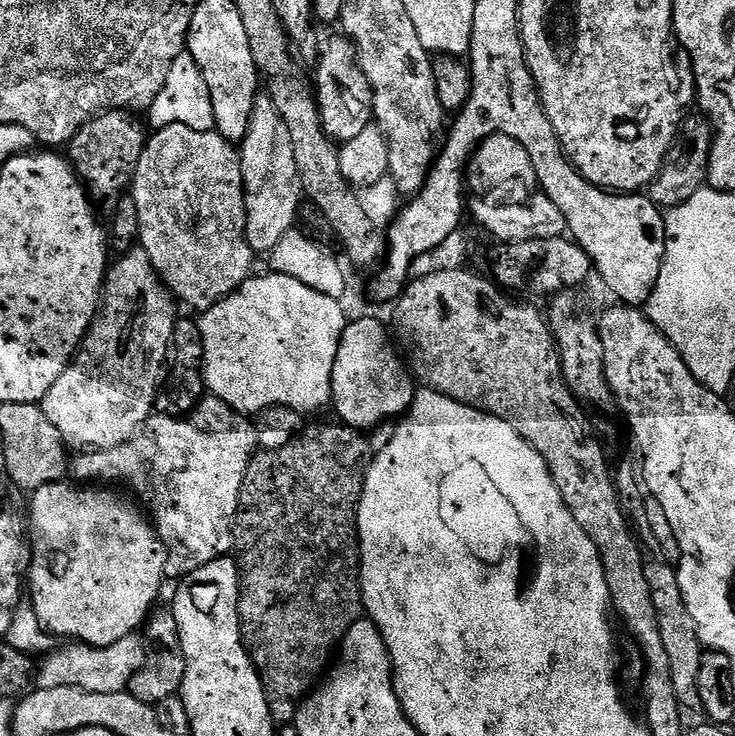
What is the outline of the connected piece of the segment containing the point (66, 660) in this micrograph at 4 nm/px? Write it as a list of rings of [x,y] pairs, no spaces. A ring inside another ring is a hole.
[[[133,634],[114,642],[105,648],[95,648],[92,644],[68,642],[47,653],[38,664],[38,684],[41,688],[70,686],[94,694],[114,694],[123,692],[134,678],[134,674],[144,665],[146,645],[139,635]]]

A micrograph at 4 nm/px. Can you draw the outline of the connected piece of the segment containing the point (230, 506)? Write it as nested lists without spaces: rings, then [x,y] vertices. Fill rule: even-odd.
[[[208,394],[183,418],[159,414],[149,416],[139,432],[122,446],[84,450],[73,455],[70,476],[76,482],[99,482],[104,486],[125,484],[141,500],[139,503],[150,517],[156,536],[164,547],[165,577],[183,578],[210,562],[227,557],[233,551],[236,513],[240,511],[240,491],[248,464],[257,451],[253,421],[247,415],[235,412],[217,396]]]

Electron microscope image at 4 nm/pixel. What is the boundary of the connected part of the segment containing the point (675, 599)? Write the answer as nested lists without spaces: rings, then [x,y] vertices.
[[[645,563],[644,574],[650,586],[650,599],[654,602],[654,614],[658,614],[658,630],[662,630],[662,642],[666,654],[670,657],[670,674],[674,677],[674,694],[678,694],[681,709],[694,710],[700,708],[698,694],[698,670],[700,659],[705,654],[705,647],[698,638],[698,630],[694,626],[694,618],[690,618],[690,610],[686,610],[686,602],[682,598],[682,590],[678,586],[675,571],[664,564]]]

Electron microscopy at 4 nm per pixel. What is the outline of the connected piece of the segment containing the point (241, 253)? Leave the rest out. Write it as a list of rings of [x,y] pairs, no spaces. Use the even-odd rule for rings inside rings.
[[[181,124],[155,129],[147,137],[142,158],[138,158],[130,195],[138,208],[139,247],[150,258],[160,281],[183,307],[185,304],[197,310],[212,308],[253,275],[254,253],[250,242],[246,242],[246,198],[240,153],[235,143],[217,131],[190,130],[190,126]]]

